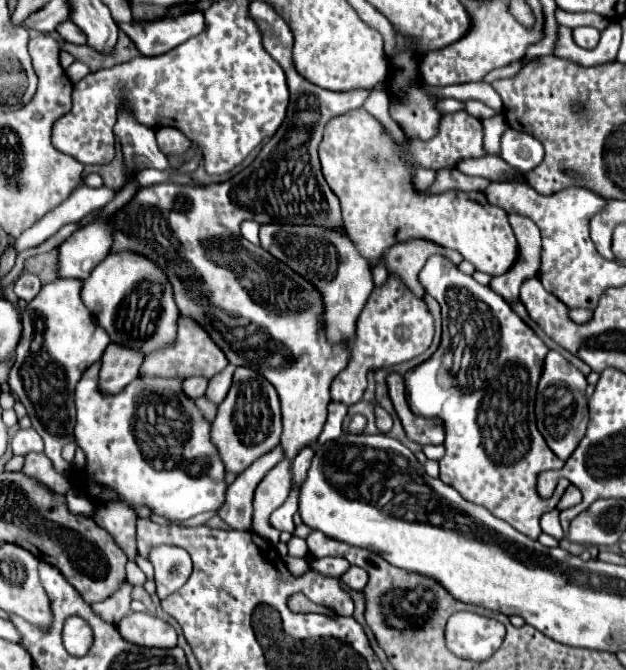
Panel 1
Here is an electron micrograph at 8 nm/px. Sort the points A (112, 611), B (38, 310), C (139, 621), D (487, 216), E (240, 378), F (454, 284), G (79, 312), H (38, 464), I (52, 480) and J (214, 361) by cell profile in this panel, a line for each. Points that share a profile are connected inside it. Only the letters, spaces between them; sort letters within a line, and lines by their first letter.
A
B G
C
D
E
F
H I
J

